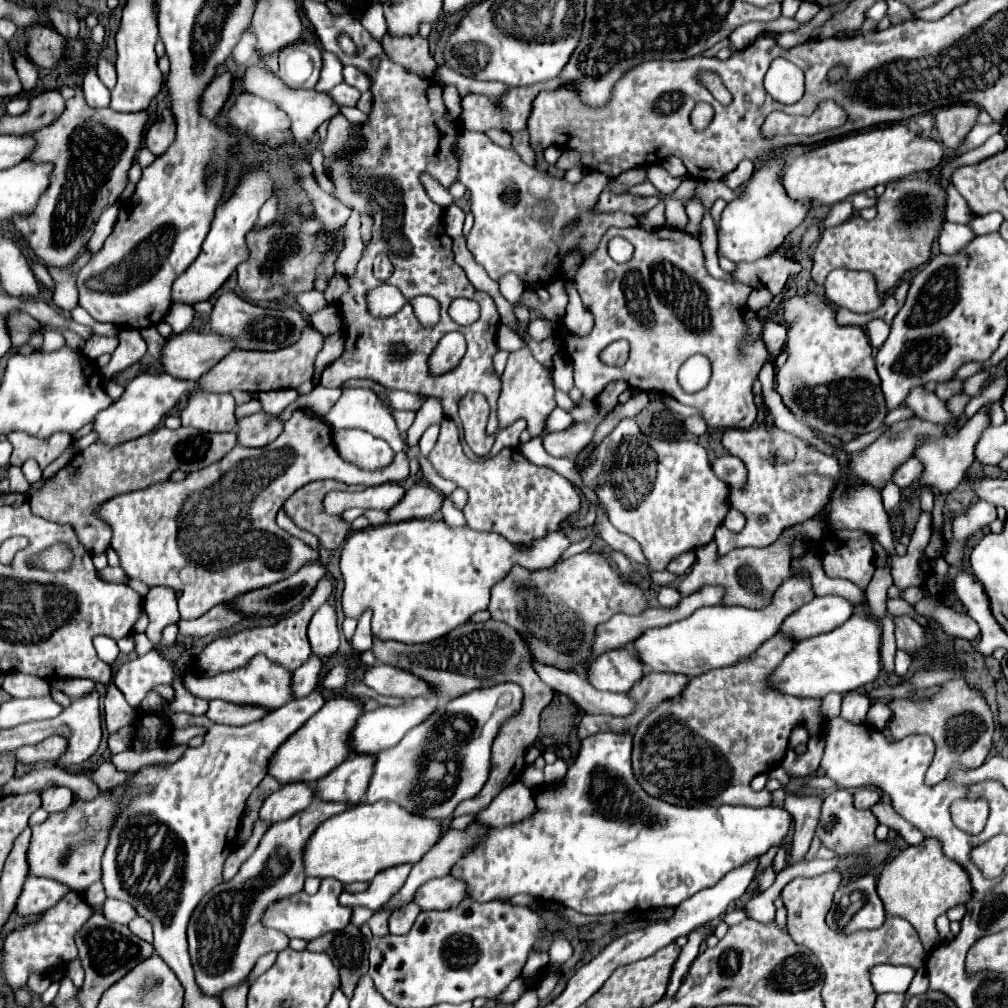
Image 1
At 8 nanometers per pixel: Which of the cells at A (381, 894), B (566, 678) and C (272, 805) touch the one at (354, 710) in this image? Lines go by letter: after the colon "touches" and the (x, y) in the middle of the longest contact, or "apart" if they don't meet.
A: apart
B: apart
C: touches (299, 781)

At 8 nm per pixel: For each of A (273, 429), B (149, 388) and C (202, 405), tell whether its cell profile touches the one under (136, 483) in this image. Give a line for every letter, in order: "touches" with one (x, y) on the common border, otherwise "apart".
A: touches (237, 435)
B: touches (128, 440)
C: touches (207, 431)

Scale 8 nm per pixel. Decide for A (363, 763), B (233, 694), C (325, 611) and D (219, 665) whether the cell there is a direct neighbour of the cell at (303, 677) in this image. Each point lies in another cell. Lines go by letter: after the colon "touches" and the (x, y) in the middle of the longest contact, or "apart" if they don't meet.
A: apart
B: touches (292, 684)
C: touches (317, 655)
D: touches (303, 662)

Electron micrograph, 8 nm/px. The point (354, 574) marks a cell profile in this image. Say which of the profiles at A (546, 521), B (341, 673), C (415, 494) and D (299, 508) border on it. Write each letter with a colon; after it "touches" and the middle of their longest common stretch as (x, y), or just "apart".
A: touches (494, 532)
B: apart
C: touches (409, 518)
D: touches (345, 539)

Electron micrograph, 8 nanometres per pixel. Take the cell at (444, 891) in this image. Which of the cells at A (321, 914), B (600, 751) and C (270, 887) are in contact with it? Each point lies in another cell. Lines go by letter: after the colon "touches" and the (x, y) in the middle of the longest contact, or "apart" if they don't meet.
A: apart
B: touches (464, 882)
C: apart

